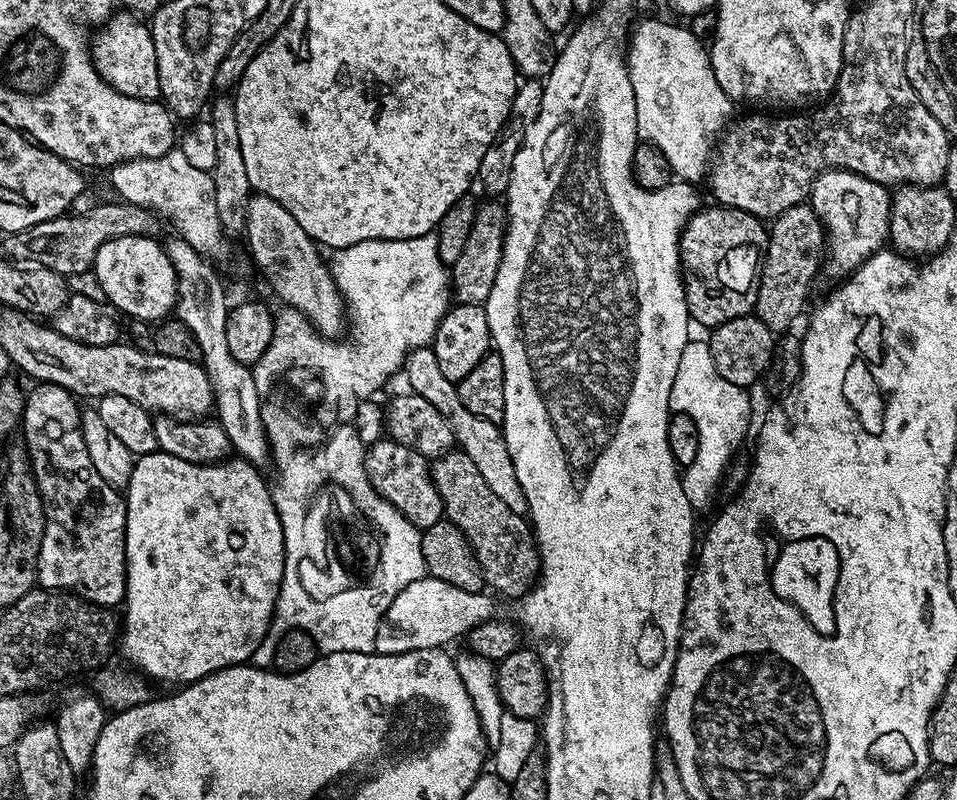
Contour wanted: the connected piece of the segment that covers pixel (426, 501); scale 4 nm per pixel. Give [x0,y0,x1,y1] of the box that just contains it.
[363,438,444,530]

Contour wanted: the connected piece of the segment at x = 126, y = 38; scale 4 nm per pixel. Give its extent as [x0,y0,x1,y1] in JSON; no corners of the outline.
[90,10,160,100]

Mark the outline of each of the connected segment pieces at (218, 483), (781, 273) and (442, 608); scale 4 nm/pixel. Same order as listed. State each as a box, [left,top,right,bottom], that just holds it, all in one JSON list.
[[118,450,284,685],[755,203,826,334],[376,574,493,656]]

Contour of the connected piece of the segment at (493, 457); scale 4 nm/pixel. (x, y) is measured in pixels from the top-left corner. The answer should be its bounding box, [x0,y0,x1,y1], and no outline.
[404,347,528,515]

